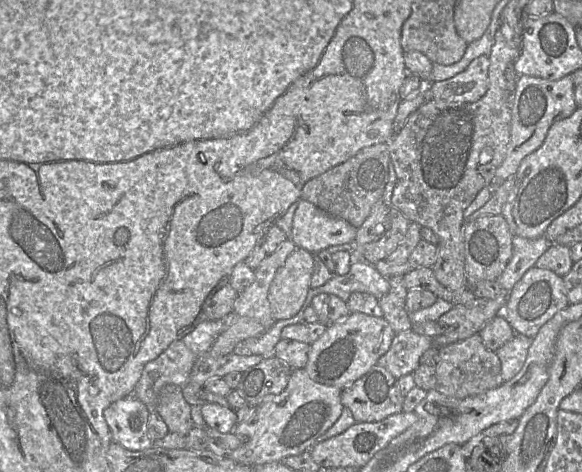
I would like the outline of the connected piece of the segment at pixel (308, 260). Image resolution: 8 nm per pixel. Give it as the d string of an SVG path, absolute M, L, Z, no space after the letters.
M296 248L277 270L268 291L268 301L275 321L288 319L302 307L314 271L315 254Z

